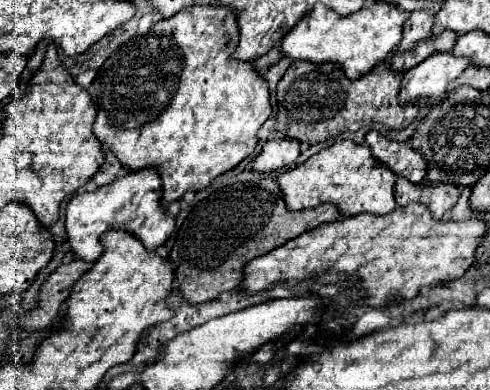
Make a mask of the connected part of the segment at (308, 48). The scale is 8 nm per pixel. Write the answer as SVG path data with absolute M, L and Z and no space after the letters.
M382 1L370 3L346 17L336 15L336 11L320 3L282 39L282 51L290 59L304 59L310 63L340 63L344 73L356 79L372 71L378 63L386 61L386 57L398 47L406 19L406 11Z

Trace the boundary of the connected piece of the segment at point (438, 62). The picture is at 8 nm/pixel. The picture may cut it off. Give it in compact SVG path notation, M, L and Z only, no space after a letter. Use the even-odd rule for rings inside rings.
M454 53L430 55L420 65L404 73L400 101L406 103L416 97L442 97L448 83L454 81L468 65L470 59L456 57Z

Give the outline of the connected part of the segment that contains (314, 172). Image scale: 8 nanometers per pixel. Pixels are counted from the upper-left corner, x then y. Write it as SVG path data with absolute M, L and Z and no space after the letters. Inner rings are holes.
M348 139L340 143L336 141L334 145L312 155L306 163L280 173L276 179L282 187L288 209L306 209L322 203L334 203L342 211L342 215L348 217L364 211L374 215L386 215L396 207L396 175L372 155L368 145Z

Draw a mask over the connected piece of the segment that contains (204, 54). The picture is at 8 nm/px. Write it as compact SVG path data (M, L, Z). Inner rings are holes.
M214 5L186 7L184 11L154 23L148 33L144 33L140 37L134 37L128 45L120 47L116 53L112 53L108 57L108 61L98 69L98 75L96 75L94 83L92 83L94 99L96 99L96 105L98 105L98 117L94 121L94 135L98 137L98 141L102 145L112 149L114 155L120 159L120 163L124 167L128 167L130 171L136 171L136 169L142 169L142 167L150 167L150 165L158 167L162 183L164 183L164 193L162 193L164 207L168 207L172 201L180 199L186 191L200 191L200 189L208 187L212 179L216 179L218 175L222 175L222 173L226 173L230 169L234 169L242 159L252 155L256 145L258 145L256 133L262 127L262 123L272 115L270 89L268 89L266 79L248 61L238 61L238 59L232 57L232 53L236 51L236 41L238 39L240 39L240 35L238 35L236 13L230 7L214 7Z

